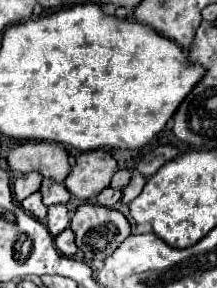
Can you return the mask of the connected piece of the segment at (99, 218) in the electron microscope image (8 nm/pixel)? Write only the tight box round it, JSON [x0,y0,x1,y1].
[71,203,131,259]

